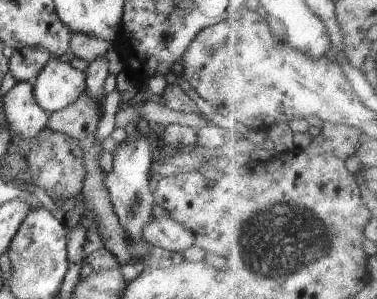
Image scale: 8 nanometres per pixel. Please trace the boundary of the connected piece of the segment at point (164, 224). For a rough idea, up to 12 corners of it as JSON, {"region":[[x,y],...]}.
{"region":[[170,217],[144,227],[149,243],[174,252],[194,245],[194,233]]}

